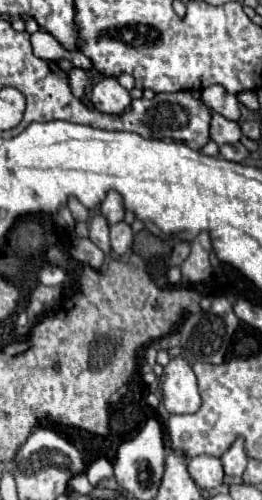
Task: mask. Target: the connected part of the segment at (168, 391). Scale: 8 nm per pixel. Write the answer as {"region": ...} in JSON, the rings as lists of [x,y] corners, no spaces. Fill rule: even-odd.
{"region":[[[182,357],[170,359],[164,367],[164,375],[160,377],[160,395],[170,415],[196,413],[200,409],[196,375]]]}

